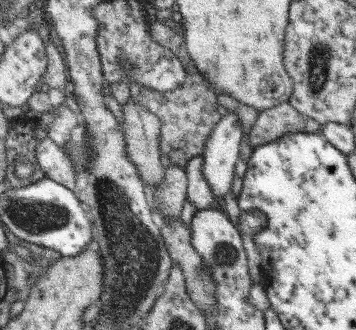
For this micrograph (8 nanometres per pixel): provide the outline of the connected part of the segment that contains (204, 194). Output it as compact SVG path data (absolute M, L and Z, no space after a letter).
M194 157L186 169L189 179L187 199L196 206L196 211L216 207L217 197L204 176L204 157Z

